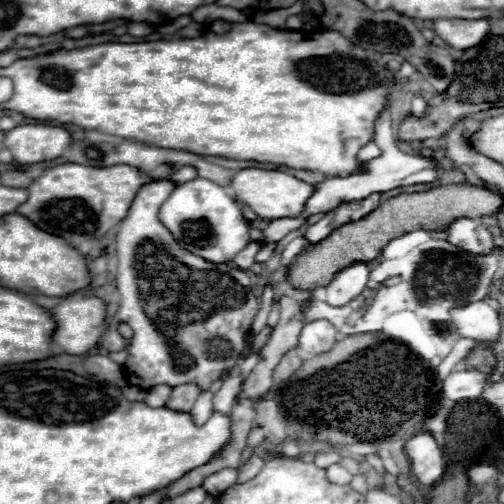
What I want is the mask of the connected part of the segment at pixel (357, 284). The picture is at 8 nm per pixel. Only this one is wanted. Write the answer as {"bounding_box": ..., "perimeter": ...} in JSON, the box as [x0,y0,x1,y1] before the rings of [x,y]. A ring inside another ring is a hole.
{"bounding_box":[326,262,370,306],"perimeter":[[[354,262],[344,270],[336,272],[330,284],[326,286],[326,302],[332,306],[344,306],[356,298],[368,282],[370,268],[364,262]]]}

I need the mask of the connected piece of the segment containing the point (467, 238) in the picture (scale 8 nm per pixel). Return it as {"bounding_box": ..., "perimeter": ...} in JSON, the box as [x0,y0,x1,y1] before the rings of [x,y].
{"bounding_box":[444,218,494,254],"perimeter":[[[456,218],[444,228],[444,232],[448,234],[446,240],[450,244],[472,254],[488,254],[494,248],[492,234],[480,220],[474,218]]]}

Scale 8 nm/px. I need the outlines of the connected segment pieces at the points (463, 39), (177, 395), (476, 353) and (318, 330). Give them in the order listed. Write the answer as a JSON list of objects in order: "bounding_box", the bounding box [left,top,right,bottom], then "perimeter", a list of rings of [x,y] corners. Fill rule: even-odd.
[{"bounding_box":[434,18,490,50],"perimeter":[[[438,18],[434,20],[434,32],[452,48],[466,50],[484,40],[488,34],[490,24],[488,20],[450,20],[450,18]]]},{"bounding_box":[166,384,200,412],"perimeter":[[[194,384],[176,386],[176,388],[172,390],[170,400],[166,402],[166,408],[176,410],[176,412],[190,412],[190,408],[194,406],[198,394],[200,394],[200,388],[194,386]]]},{"bounding_box":[466,344,496,374],"perimeter":[[[478,344],[478,346],[472,348],[470,358],[466,360],[466,366],[470,370],[478,370],[482,374],[490,374],[494,370],[494,366],[496,366],[496,354],[494,354],[494,350],[490,346]]]},{"bounding_box":[298,320,338,356],"perimeter":[[[314,320],[302,328],[298,338],[298,348],[306,356],[316,356],[328,352],[336,340],[338,340],[338,332],[328,320]]]}]

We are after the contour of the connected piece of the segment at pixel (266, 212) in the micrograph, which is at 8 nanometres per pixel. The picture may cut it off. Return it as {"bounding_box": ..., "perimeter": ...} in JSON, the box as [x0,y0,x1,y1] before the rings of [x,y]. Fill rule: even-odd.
{"bounding_box":[230,168,314,220],"perimeter":[[[244,168],[238,170],[230,186],[234,190],[234,200],[240,204],[246,204],[252,212],[256,212],[264,220],[274,220],[274,218],[292,218],[300,216],[304,212],[304,202],[312,196],[314,188],[286,172],[280,170],[262,170],[262,168]]]}

